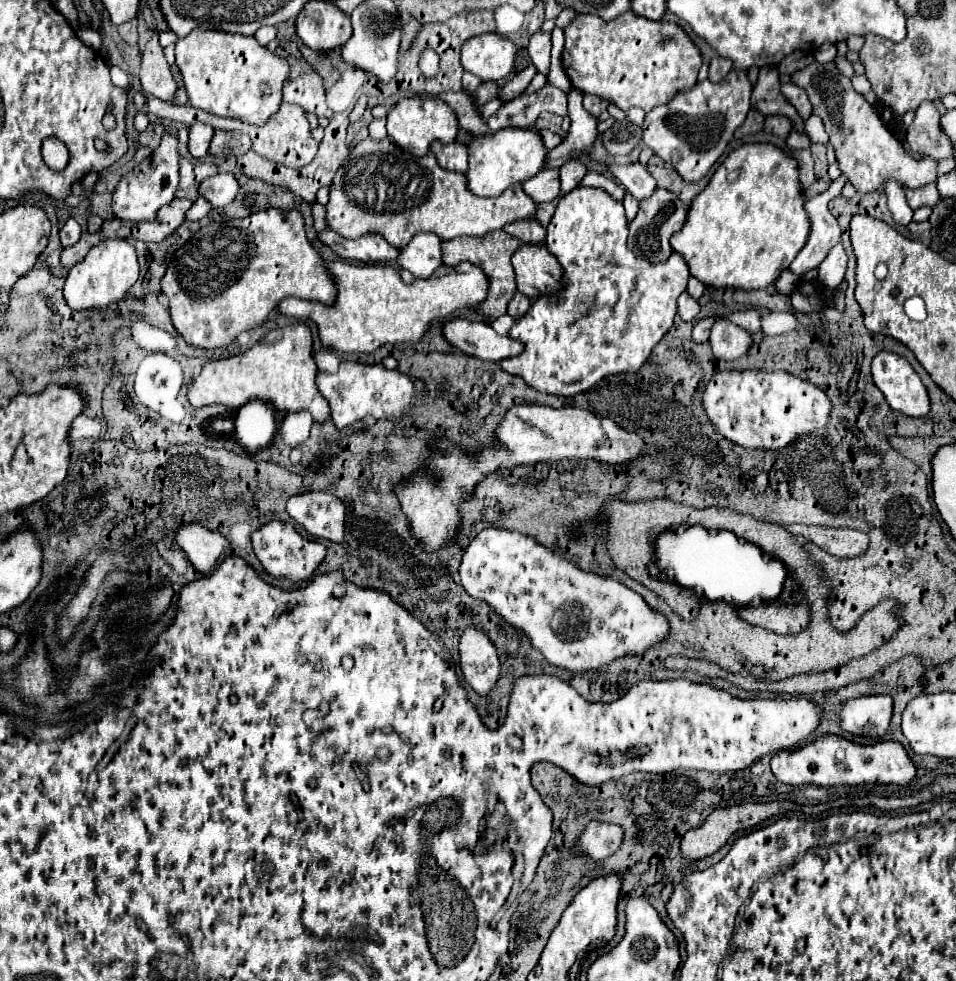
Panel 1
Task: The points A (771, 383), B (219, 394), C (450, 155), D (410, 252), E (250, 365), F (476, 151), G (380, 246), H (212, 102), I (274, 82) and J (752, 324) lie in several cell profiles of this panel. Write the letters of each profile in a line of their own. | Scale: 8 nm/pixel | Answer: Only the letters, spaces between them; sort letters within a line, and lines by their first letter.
A
B E
C
D
F
G
H I
J

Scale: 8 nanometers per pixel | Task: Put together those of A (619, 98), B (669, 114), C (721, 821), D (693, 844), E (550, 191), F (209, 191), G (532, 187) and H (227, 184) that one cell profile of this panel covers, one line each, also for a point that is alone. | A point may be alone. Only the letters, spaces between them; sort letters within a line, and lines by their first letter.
A
B
C D
E G
F H

